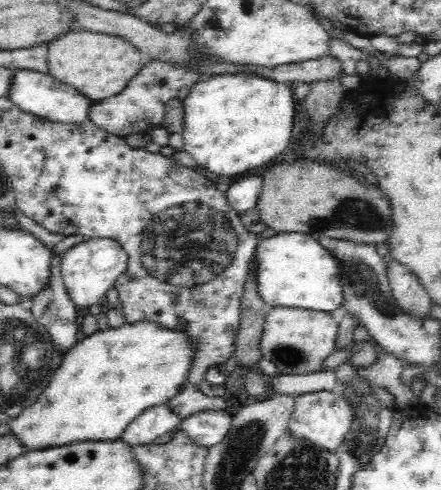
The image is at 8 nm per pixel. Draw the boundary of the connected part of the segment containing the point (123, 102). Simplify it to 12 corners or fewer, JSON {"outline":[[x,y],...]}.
{"outline":[[151,60],[125,91],[91,106],[118,137],[163,127],[166,102],[199,80]]}

